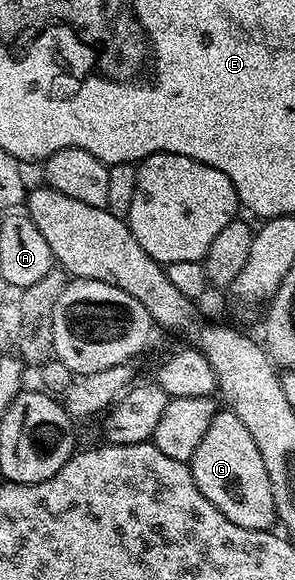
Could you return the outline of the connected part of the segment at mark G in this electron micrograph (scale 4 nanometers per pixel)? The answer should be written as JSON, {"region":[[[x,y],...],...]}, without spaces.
{"region":[[[230,409],[217,410],[214,421],[210,421],[210,429],[206,429],[198,449],[194,449],[190,466],[194,481],[206,501],[230,517],[234,525],[259,531],[270,531],[277,526],[270,473],[266,473],[266,461],[262,461],[262,453],[258,453],[258,445],[254,437],[250,437],[250,429],[242,425],[242,417]]]}

